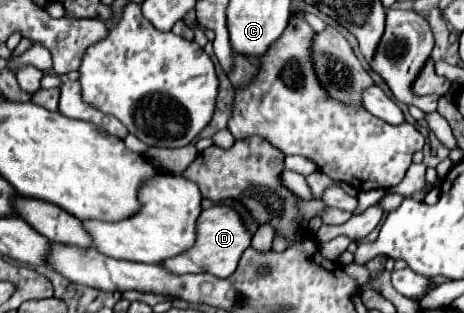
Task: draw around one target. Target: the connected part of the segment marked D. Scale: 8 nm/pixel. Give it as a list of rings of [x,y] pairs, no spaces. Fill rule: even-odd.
[[[212,205],[202,211],[198,219],[198,239],[196,245],[186,251],[184,255],[178,255],[174,259],[164,261],[162,265],[178,275],[184,273],[212,273],[216,277],[230,277],[236,271],[236,265],[242,257],[242,253],[250,247],[252,233],[248,231],[244,219],[240,213],[230,205]]]

